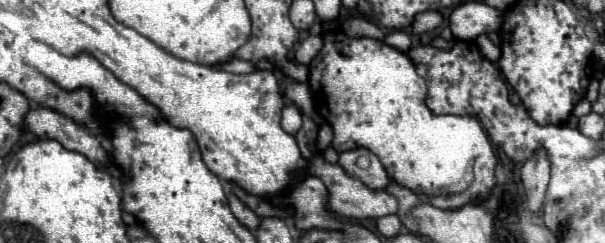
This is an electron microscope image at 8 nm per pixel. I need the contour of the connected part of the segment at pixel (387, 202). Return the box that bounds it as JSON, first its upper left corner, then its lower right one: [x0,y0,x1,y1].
[309,155,399,219]

